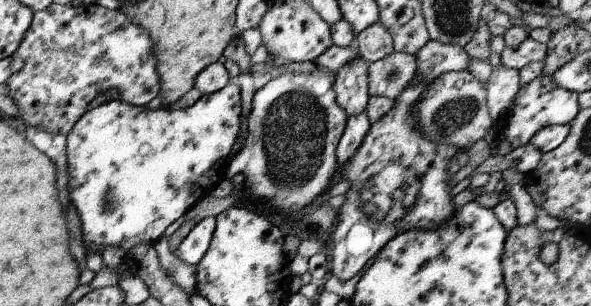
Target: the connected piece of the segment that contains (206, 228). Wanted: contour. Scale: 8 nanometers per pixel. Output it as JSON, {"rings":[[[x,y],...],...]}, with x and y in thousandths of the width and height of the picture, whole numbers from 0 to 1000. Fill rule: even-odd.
{"rings":[[[349,709],[337,722],[310,784],[296,827],[310,859],[333,866],[343,837],[350,830],[357,794],[360,758],[364,755],[365,709]]]}

